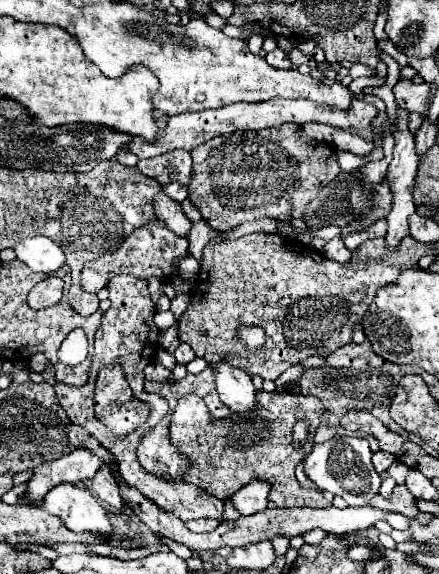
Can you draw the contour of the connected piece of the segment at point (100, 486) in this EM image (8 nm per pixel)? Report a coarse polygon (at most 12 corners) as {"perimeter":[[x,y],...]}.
{"perimeter":[[108,465],[88,481],[92,495],[116,509],[124,507]]}

